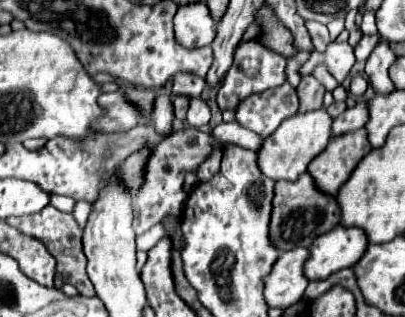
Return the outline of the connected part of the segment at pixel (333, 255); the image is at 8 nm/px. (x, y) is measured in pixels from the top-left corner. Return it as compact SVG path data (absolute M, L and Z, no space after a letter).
M334 227L326 235L320 235L310 247L310 259L306 261L306 277L310 281L328 279L332 273L354 267L366 253L368 235L358 227Z

